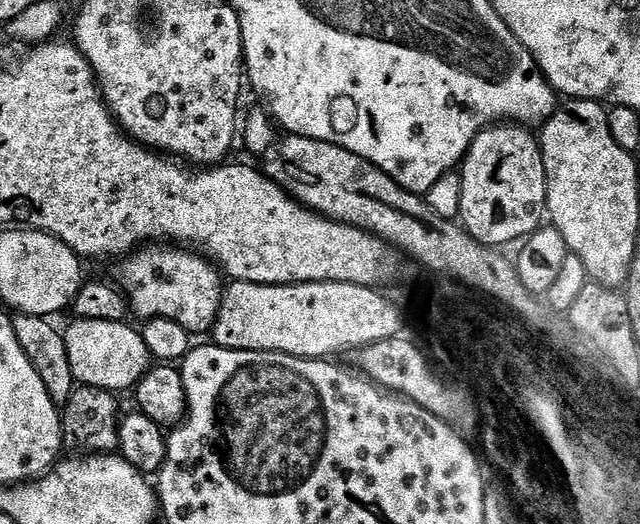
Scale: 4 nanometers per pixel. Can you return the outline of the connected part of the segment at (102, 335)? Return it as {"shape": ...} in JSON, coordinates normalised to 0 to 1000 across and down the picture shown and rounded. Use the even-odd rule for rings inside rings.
{"shape":[[[155,611],[114,613],[109,628],[102,628],[103,666],[106,668],[106,698],[113,698],[113,714],[123,735],[138,740],[159,740],[164,748],[191,752],[191,746],[208,742],[222,719],[238,700],[236,676],[227,660],[222,635],[214,624],[202,626],[202,616],[183,611],[181,615],[156,615]]]}

